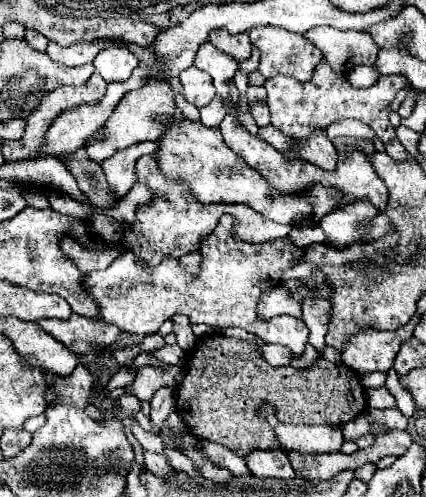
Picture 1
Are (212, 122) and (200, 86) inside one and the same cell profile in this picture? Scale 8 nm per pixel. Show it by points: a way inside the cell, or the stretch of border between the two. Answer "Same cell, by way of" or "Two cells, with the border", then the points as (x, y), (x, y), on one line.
Two cells, with the border (199, 109), (208, 106), (211, 103), (211, 100), (213, 100), (213, 98), (216, 95)

